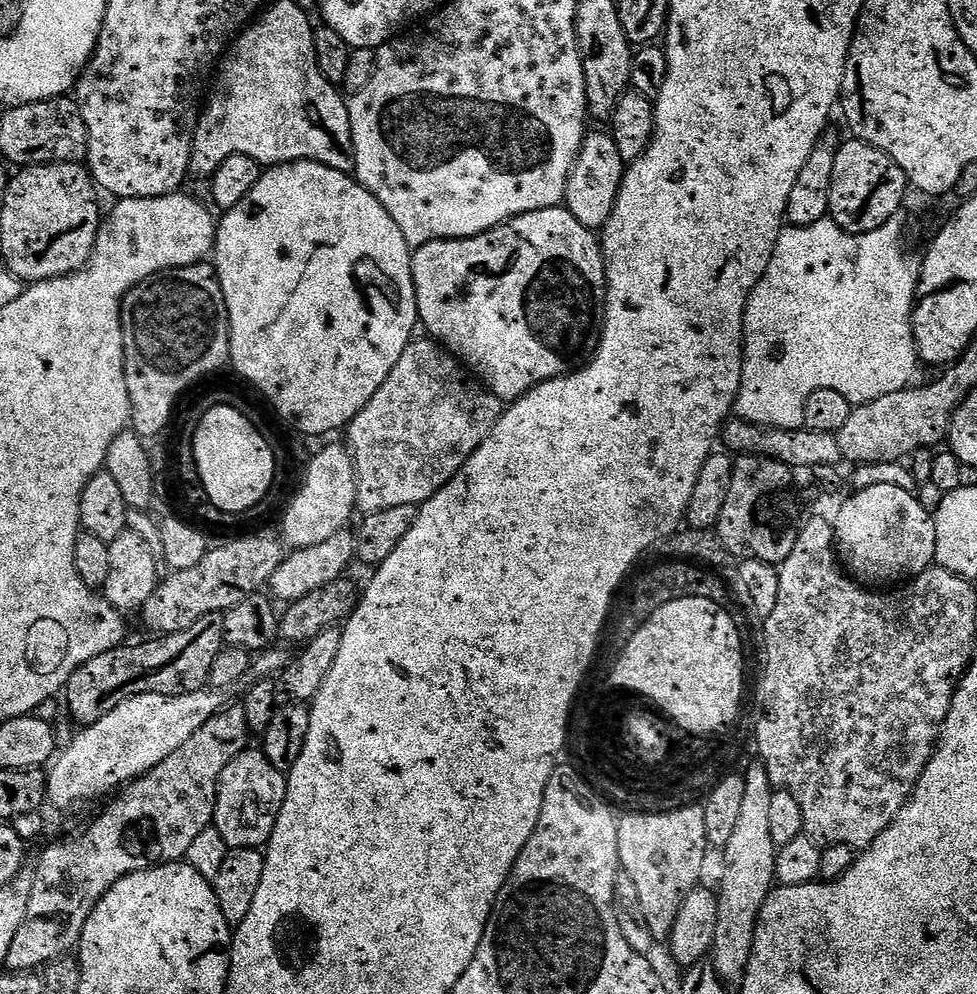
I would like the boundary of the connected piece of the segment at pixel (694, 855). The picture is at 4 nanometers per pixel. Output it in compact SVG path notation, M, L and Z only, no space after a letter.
M696 806L696 808L676 808L673 812L636 812L633 816L619 817L616 829L620 866L623 875L628 875L628 880L636 891L636 900L640 903L640 916L644 919L649 934L660 942L667 941L674 930L674 922L680 909L676 905L676 900L684 900L688 891L701 883L700 871L703 870L704 859L710 852L703 814L703 807Z

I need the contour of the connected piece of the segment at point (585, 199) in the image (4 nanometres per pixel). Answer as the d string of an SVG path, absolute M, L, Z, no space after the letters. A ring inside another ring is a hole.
M607 131L592 132L585 135L580 146L580 153L574 162L568 181L566 182L566 194L564 204L582 226L598 230L603 227L614 208L614 202L618 196L620 183L624 180L626 162L616 145L616 139Z

